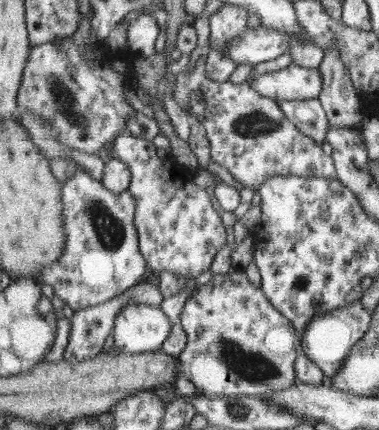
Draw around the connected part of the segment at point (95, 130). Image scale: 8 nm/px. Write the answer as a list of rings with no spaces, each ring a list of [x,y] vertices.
[[[60,37],[59,41],[52,41],[32,48],[29,60],[22,76],[21,88],[18,90],[17,114],[28,109],[32,113],[38,113],[41,120],[48,121],[48,125],[54,129],[54,135],[66,143],[72,149],[78,149],[84,153],[98,154],[106,142],[114,142],[118,133],[127,130],[126,120],[129,115],[137,112],[125,97],[125,89],[131,87],[128,82],[130,76],[116,71],[100,72],[90,68],[84,57],[78,52],[78,45],[70,37]]]

